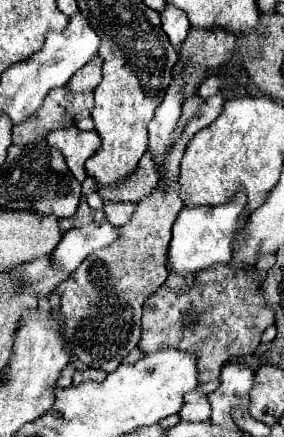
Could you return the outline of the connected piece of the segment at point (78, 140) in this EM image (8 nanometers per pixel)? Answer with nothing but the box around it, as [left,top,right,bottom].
[46,125,100,183]

